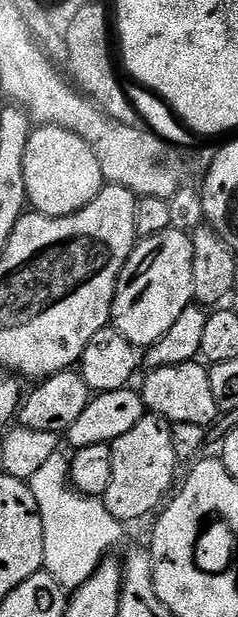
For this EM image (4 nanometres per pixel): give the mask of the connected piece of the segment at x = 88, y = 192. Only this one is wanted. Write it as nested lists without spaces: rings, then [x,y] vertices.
[[[39,126],[32,131],[23,159],[25,190],[30,207],[42,216],[68,216],[93,202],[105,186],[97,154],[77,134],[64,128]]]

